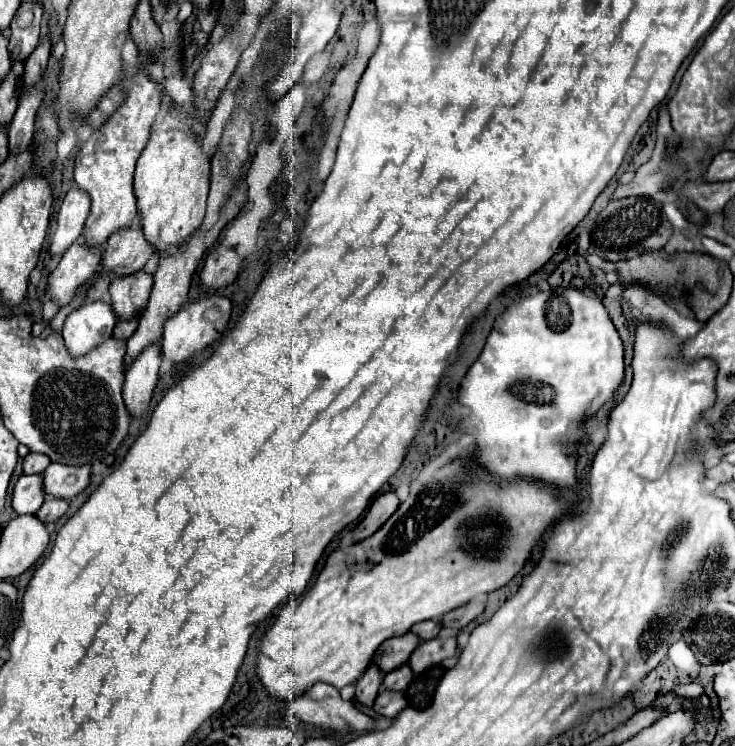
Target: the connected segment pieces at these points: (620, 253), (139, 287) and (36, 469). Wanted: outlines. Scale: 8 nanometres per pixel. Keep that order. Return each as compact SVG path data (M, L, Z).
M626 197L626 199L618 199L618 201L610 201L608 207L598 215L594 231L592 231L592 239L590 245L592 247L602 247L600 251L604 251L606 247L606 261L618 261L618 259L628 259L634 253L640 251L660 251L672 237L672 225L668 223L668 219L662 215L662 203L648 199L648 197Z
M144 269L128 277L114 279L110 283L110 295L118 319L130 319L132 315L138 315L148 303L150 289L152 289L152 275L146 273Z
M28 453L26 459L24 459L24 473L26 473L26 475L44 473L50 463L52 463L52 461L48 459L48 455L44 457L44 455L38 455L38 453Z

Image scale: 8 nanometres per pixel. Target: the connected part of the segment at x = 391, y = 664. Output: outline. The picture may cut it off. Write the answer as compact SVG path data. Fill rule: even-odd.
M406 633L406 635L402 635L402 637L388 639L388 641L376 651L374 663L380 665L382 673L388 673L388 671L404 665L404 663L410 659L414 647L418 647L418 645L420 645L420 637L414 635L414 633Z

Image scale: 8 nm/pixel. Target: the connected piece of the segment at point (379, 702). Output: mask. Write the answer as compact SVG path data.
M380 691L372 709L374 709L376 713L392 719L392 717L396 717L406 705L408 705L408 701L406 701L404 693L400 693L400 691Z

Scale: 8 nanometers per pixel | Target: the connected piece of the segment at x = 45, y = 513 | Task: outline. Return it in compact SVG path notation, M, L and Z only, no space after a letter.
M48 499L36 513L36 517L44 523L50 523L50 521L58 521L66 511L68 511L70 503L64 501L64 499Z

